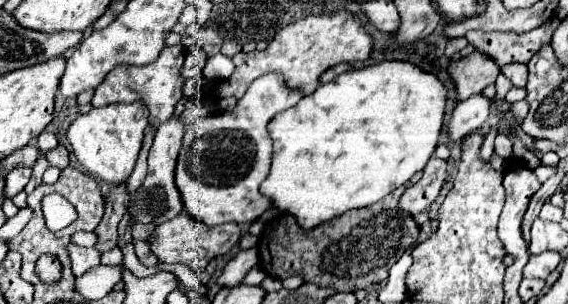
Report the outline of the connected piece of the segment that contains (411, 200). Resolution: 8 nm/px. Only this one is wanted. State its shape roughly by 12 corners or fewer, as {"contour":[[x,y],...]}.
{"contour":[[432,157],[398,207],[418,215],[436,201],[446,181],[446,161]]}

